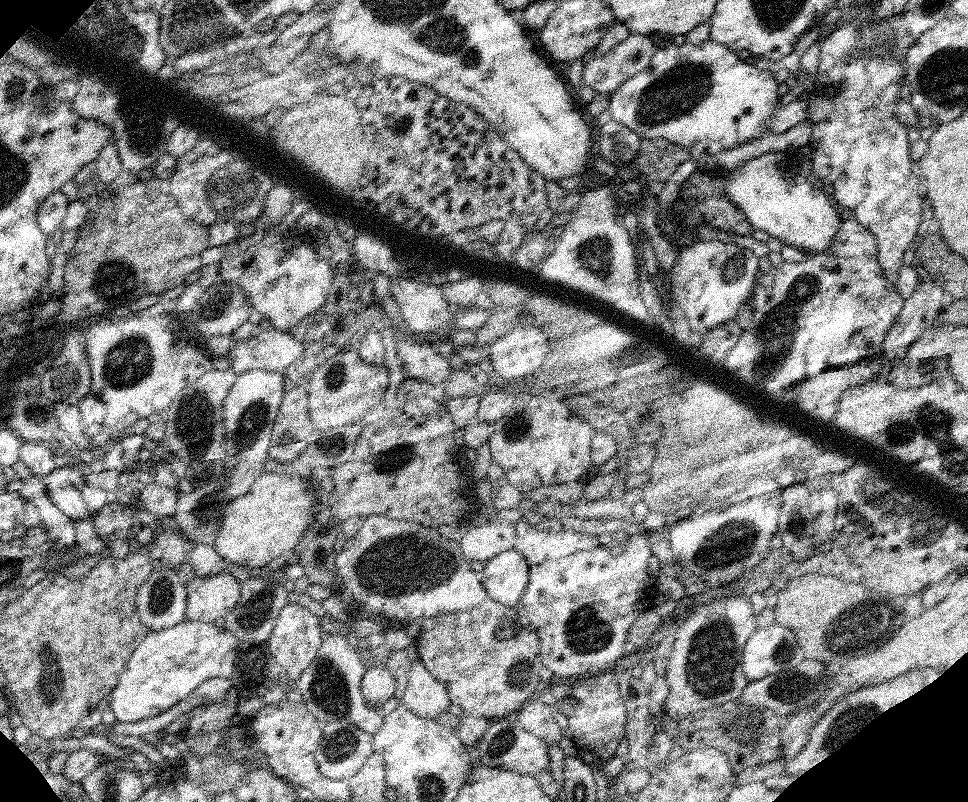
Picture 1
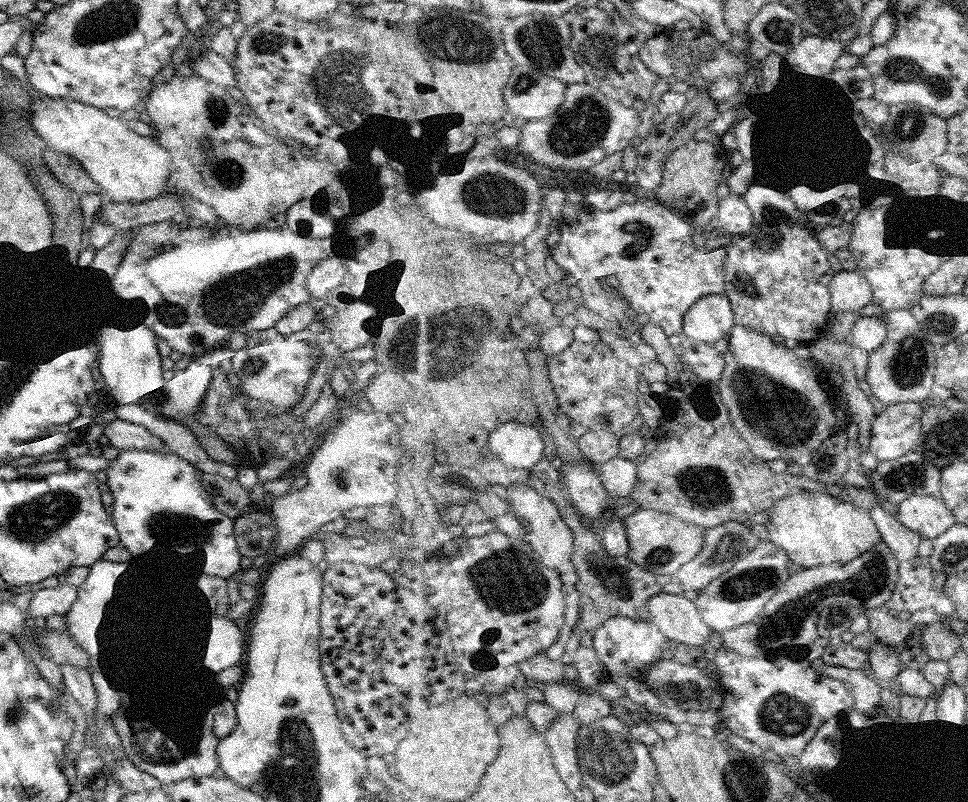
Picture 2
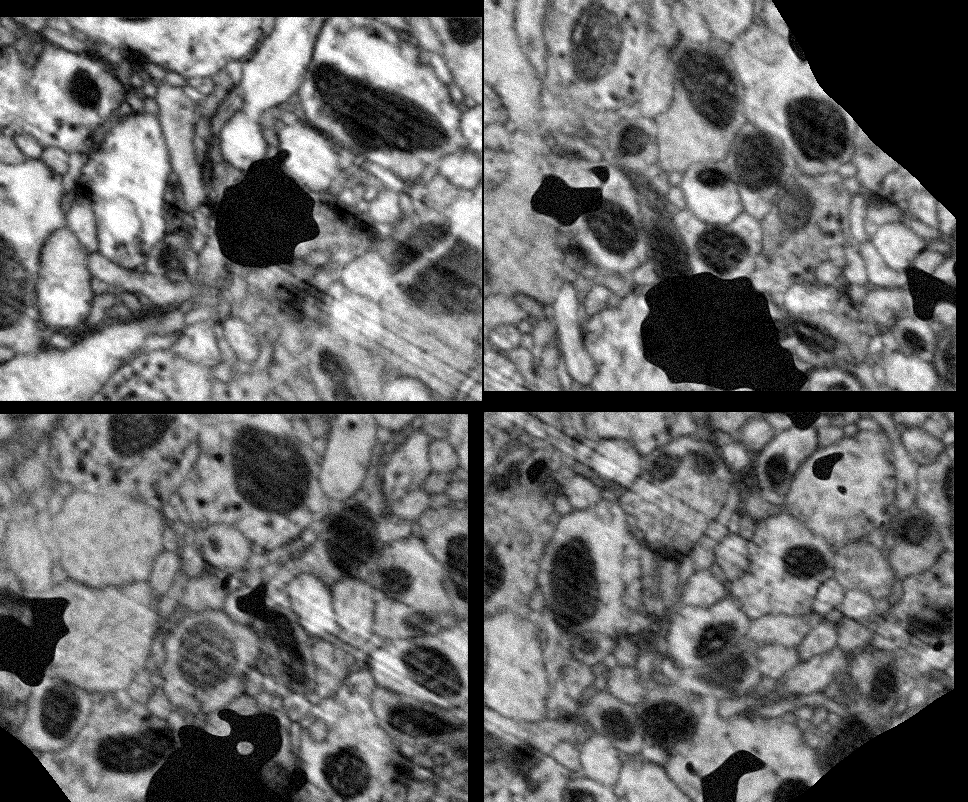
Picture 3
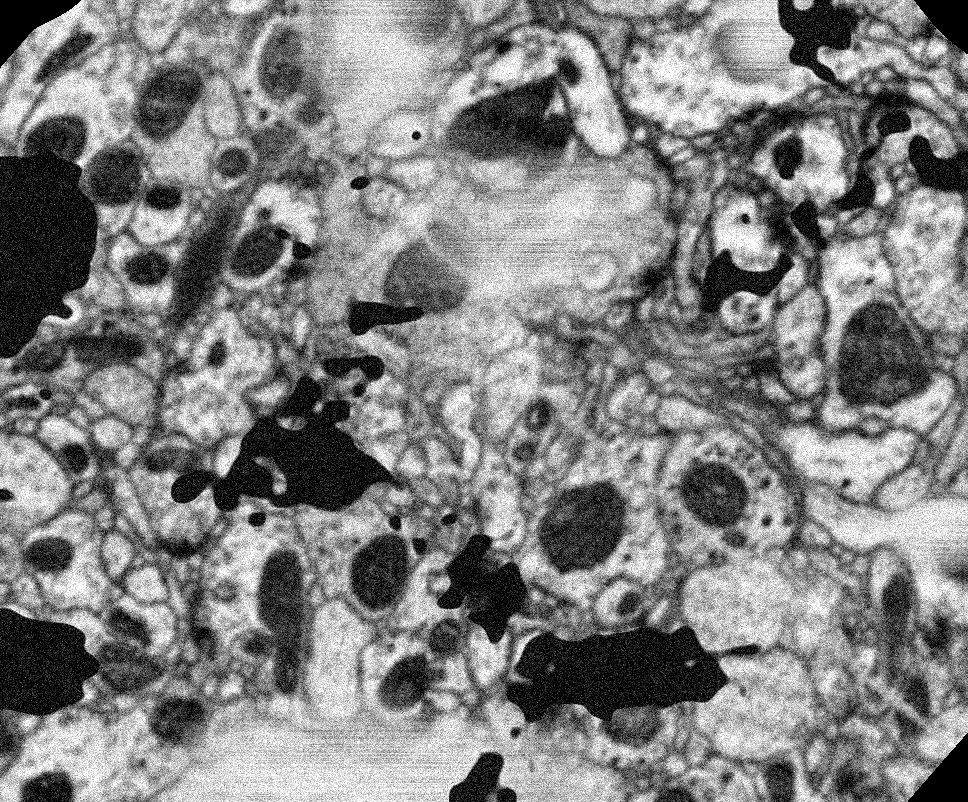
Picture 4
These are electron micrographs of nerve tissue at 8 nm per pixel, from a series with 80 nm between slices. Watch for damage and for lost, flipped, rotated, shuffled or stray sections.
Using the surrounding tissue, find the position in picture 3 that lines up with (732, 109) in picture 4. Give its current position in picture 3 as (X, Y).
(148, 48)

